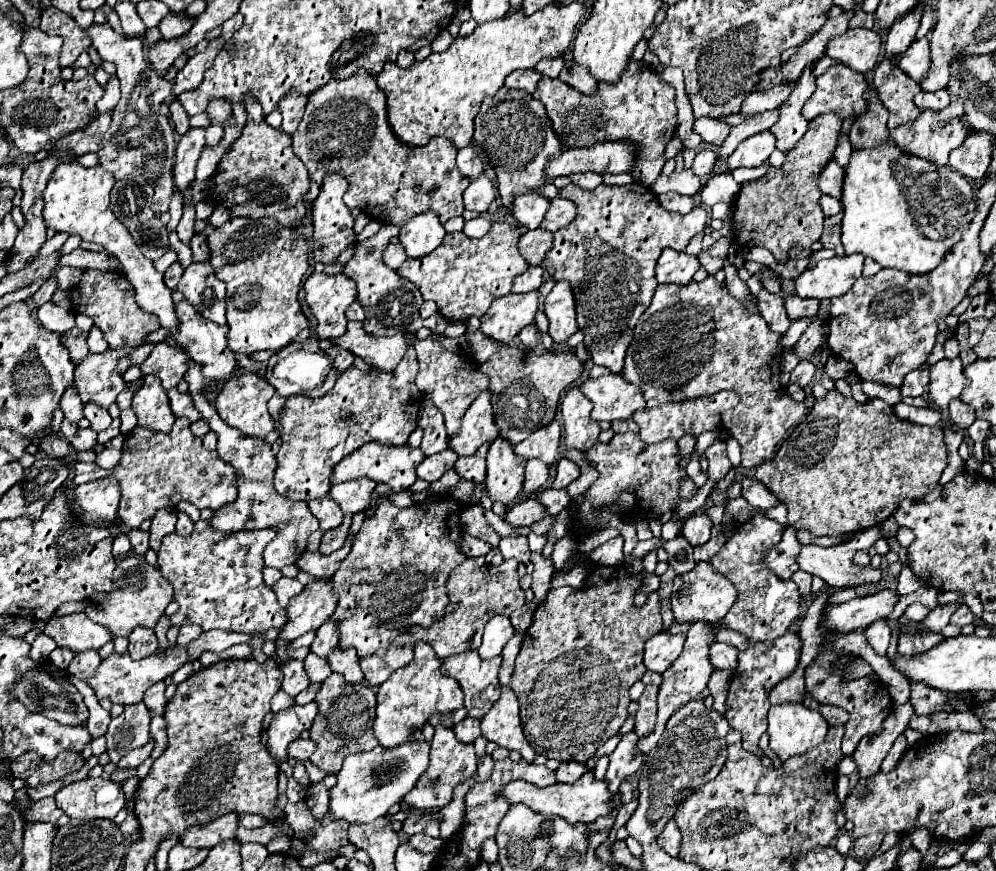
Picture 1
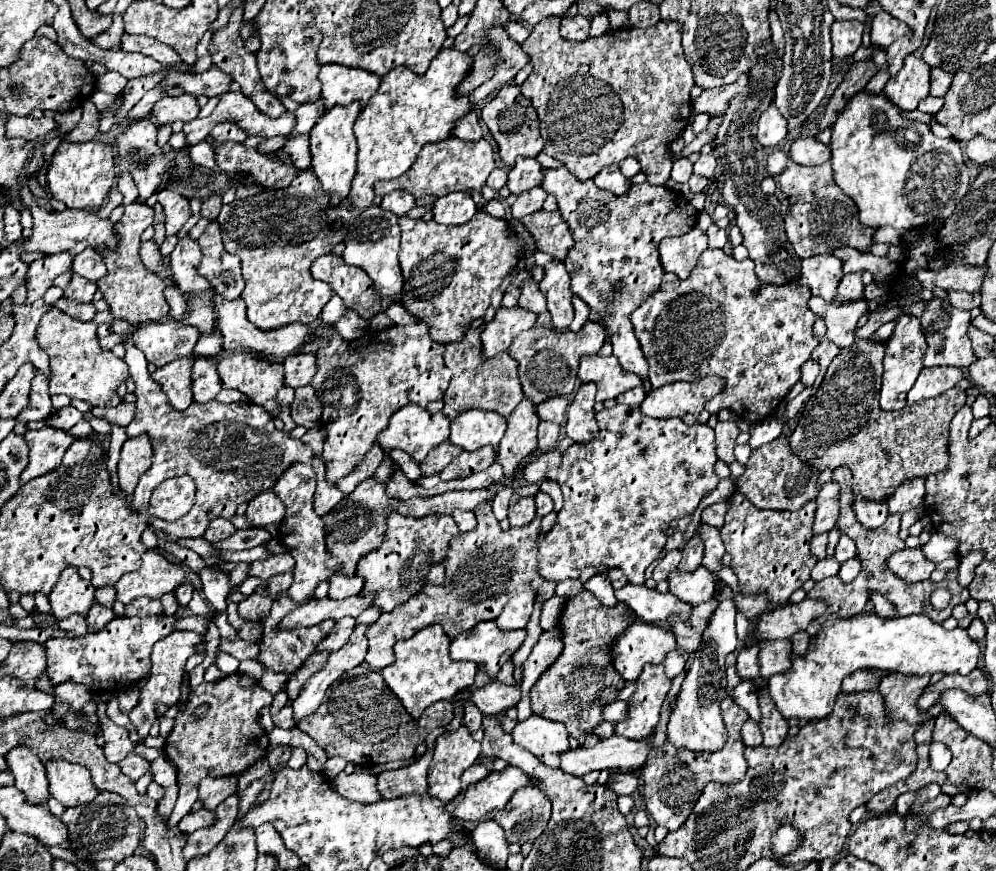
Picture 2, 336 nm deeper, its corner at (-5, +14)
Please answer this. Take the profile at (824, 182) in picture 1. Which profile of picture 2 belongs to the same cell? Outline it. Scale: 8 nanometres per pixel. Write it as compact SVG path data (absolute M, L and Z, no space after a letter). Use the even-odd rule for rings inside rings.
M800 137L790 147L790 159L798 165L822 165L830 161L830 149L814 137Z

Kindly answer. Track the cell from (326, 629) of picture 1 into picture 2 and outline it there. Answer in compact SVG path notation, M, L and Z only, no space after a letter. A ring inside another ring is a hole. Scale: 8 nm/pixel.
M334 573L334 577L330 577L330 591L328 597L330 599L346 599L352 595L358 595L364 587L364 579L358 575L344 575L344 573Z

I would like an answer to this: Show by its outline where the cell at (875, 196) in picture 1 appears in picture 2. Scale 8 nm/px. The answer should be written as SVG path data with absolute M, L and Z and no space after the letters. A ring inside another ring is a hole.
M856 93L838 115L832 125L832 171L836 185L850 195L858 209L860 221L868 227L894 227L894 229L912 229L912 227L928 227L938 225L938 221L946 221L954 207L966 195L970 187L970 173L964 163L962 149L954 139L936 137L928 125L910 119L896 119L896 105L888 101L884 93Z

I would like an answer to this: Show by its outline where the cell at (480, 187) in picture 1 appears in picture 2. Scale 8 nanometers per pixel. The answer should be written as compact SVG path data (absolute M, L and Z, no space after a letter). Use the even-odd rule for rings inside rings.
M496 167L496 169L490 173L490 177L488 177L486 183L488 183L494 191L500 191L500 189L506 185L506 177L508 177L508 171Z

